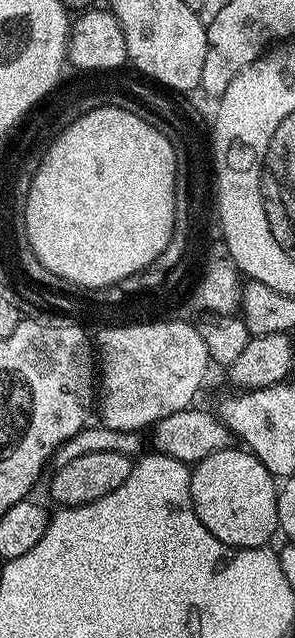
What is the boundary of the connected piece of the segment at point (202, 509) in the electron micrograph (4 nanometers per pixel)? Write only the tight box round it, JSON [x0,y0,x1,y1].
[191,447,279,548]

